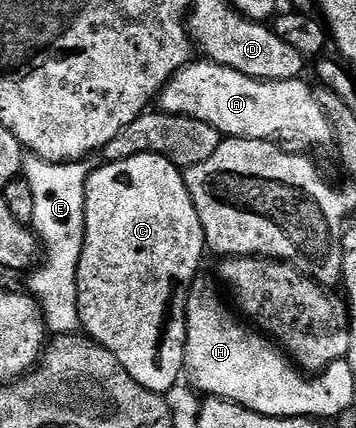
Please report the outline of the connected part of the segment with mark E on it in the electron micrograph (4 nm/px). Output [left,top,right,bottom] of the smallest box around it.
[23,154,91,334]

